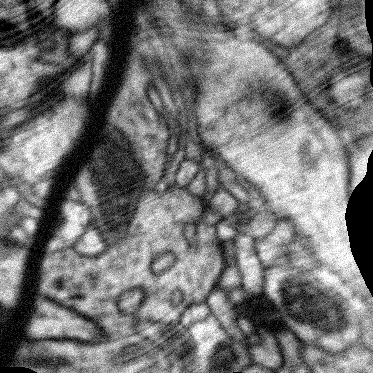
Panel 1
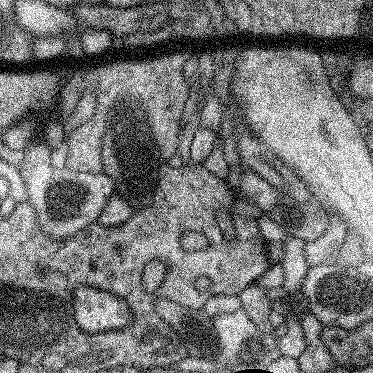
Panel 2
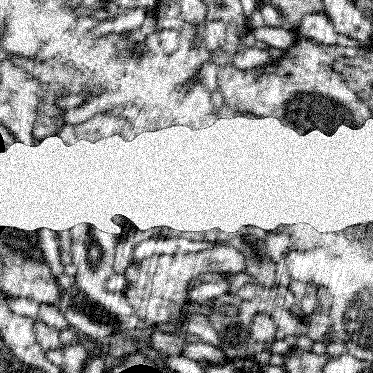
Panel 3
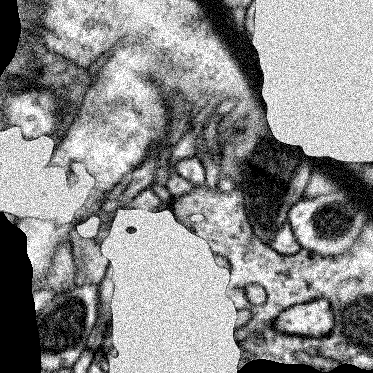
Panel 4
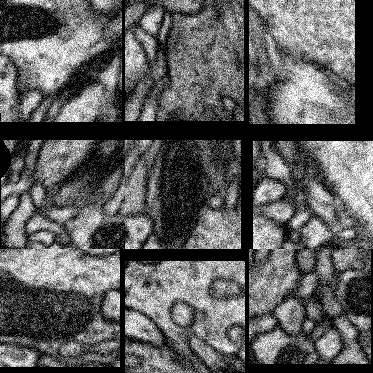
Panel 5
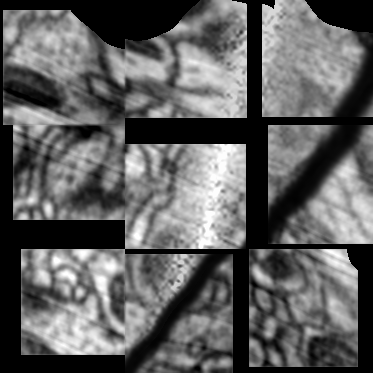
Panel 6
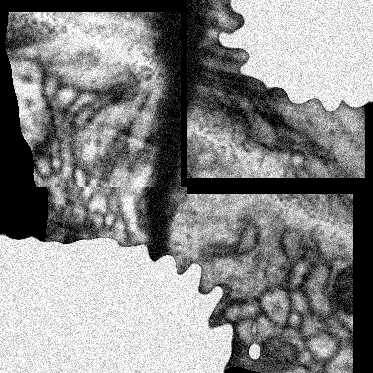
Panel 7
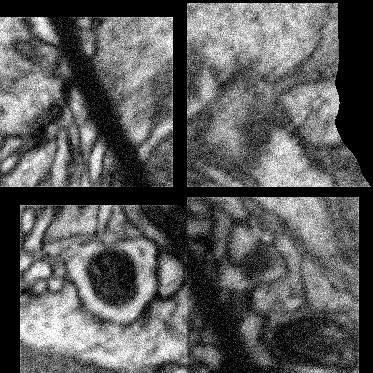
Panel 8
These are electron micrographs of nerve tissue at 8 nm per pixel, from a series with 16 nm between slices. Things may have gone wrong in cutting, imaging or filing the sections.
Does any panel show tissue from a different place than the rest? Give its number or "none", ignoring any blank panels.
3

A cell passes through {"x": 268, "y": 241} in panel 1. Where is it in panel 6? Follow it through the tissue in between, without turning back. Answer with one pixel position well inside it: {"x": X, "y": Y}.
{"x": 308, "y": 309}

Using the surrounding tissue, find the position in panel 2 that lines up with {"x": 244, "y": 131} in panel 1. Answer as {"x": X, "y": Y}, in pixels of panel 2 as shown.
{"x": 279, "y": 89}

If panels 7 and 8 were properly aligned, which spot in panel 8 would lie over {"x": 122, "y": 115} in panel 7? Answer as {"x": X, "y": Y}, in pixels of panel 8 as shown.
{"x": 44, "y": 159}

